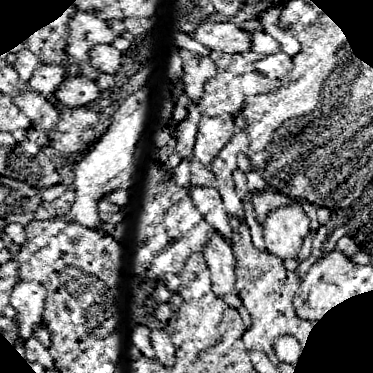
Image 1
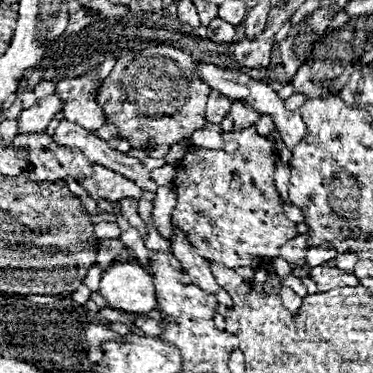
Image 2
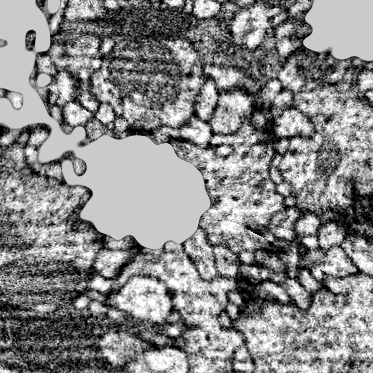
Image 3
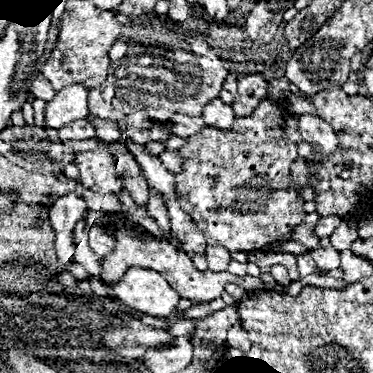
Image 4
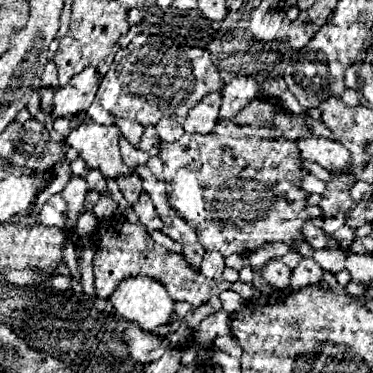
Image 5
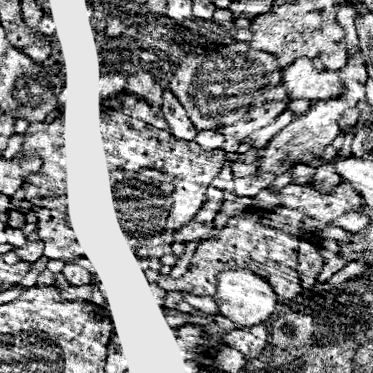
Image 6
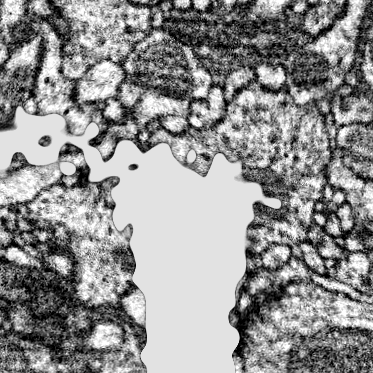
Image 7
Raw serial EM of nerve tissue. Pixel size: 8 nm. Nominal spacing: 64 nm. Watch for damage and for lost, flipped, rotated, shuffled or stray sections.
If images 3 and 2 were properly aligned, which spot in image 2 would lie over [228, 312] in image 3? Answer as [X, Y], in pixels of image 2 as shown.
[223, 313]

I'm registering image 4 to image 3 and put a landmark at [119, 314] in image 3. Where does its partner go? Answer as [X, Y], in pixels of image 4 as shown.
[119, 303]

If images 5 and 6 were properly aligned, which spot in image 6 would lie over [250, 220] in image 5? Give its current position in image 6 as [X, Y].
[131, 224]

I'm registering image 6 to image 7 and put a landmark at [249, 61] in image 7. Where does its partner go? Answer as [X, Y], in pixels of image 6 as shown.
[133, 60]

